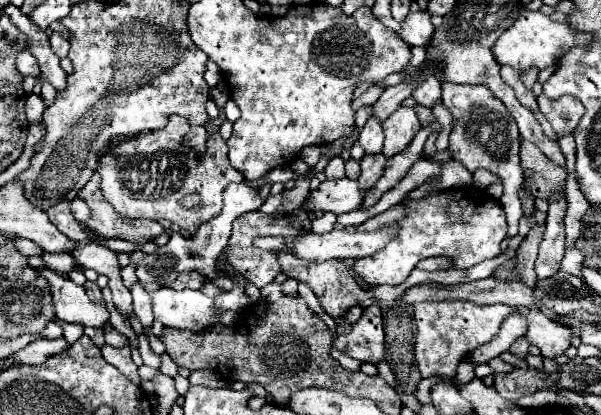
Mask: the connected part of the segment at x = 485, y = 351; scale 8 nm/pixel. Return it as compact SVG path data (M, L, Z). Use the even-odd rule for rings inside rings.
M510 315L502 327L500 327L500 333L486 345L480 345L478 349L474 349L470 355L468 355L468 361L480 365L480 363L488 363L490 359L498 357L500 353L504 353L518 337L522 337L526 333L526 319L520 317L520 315Z

